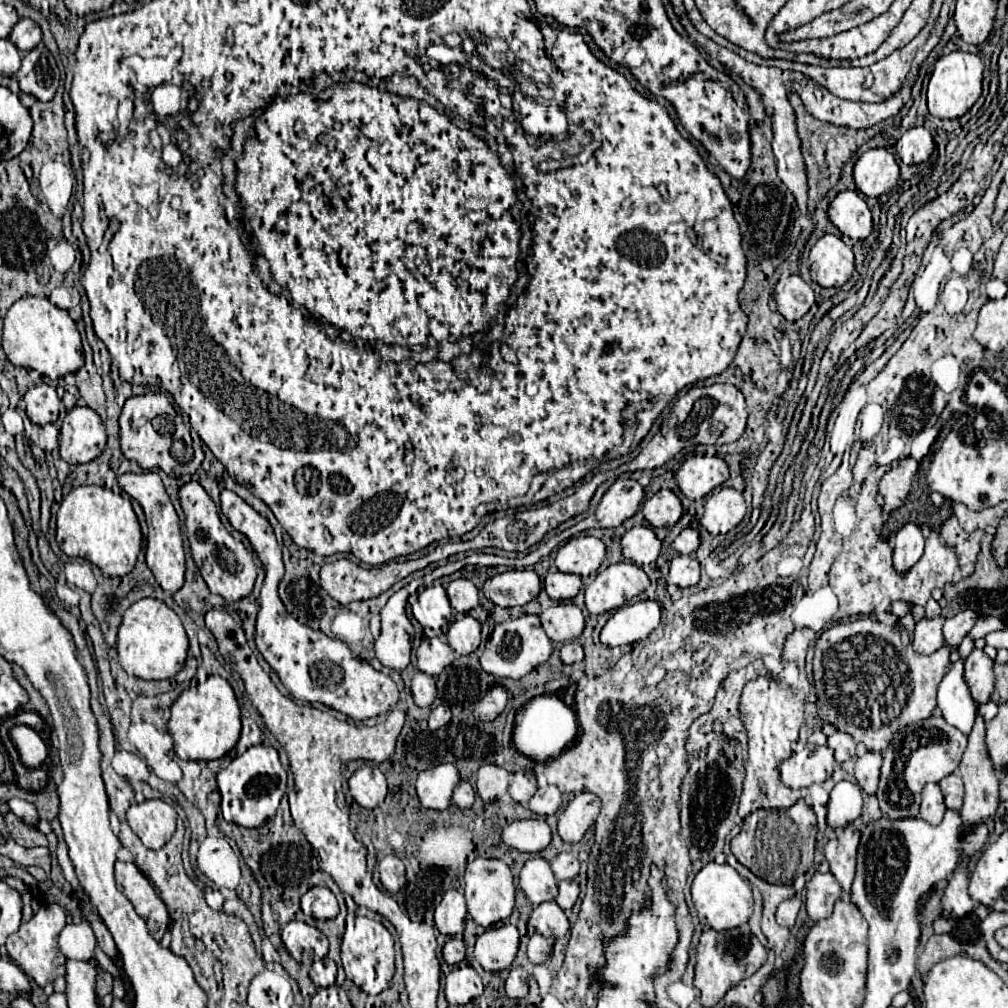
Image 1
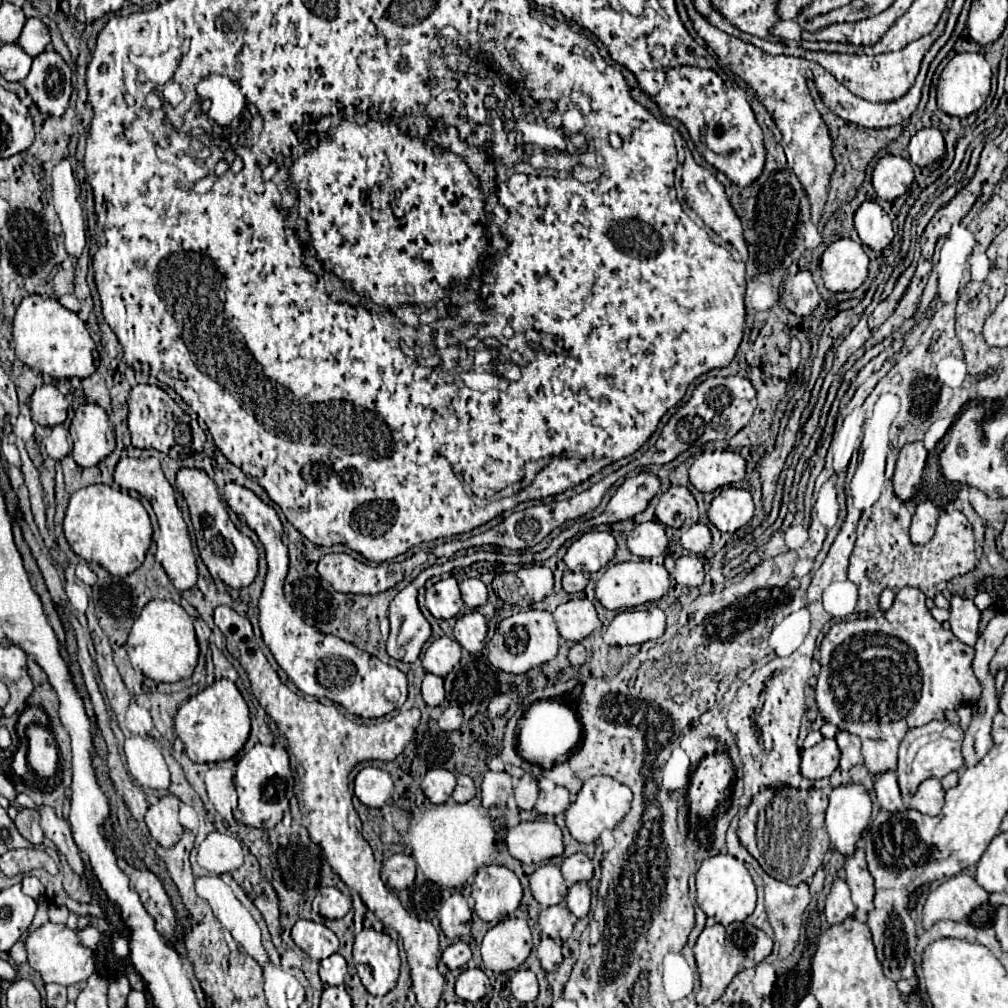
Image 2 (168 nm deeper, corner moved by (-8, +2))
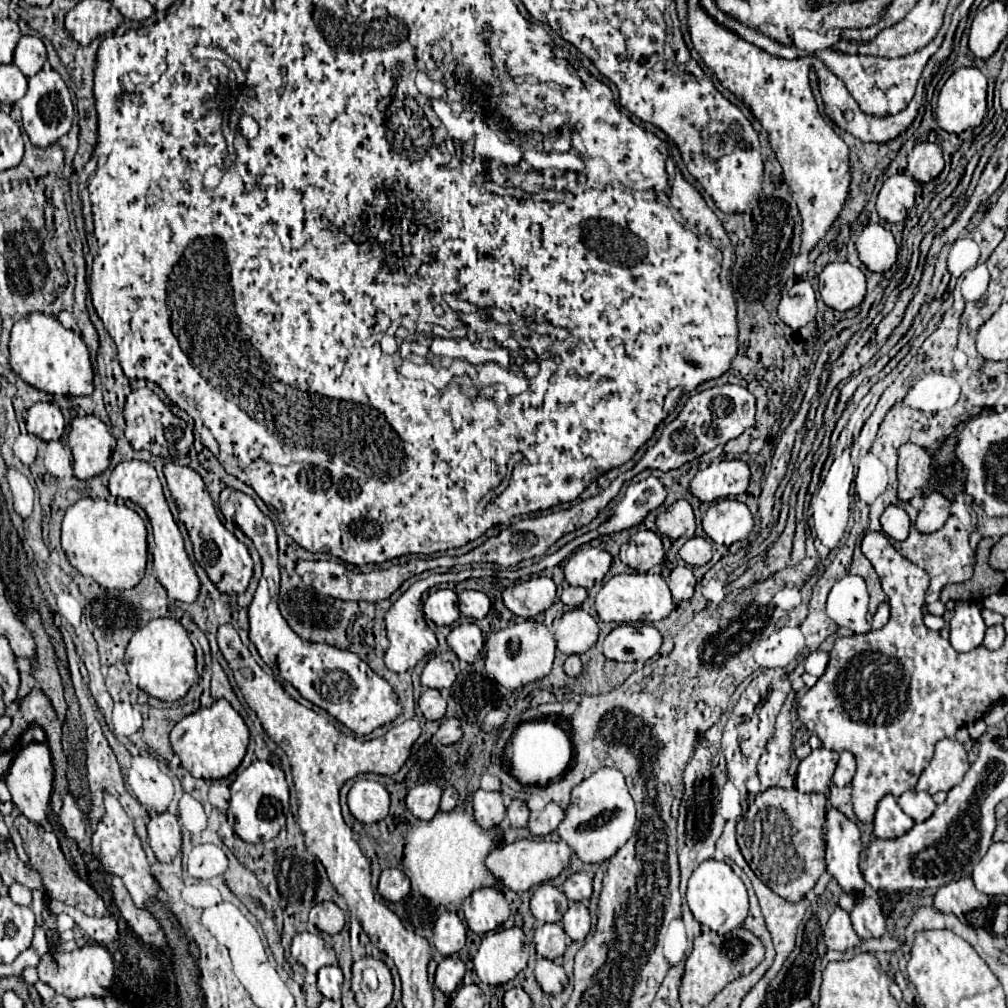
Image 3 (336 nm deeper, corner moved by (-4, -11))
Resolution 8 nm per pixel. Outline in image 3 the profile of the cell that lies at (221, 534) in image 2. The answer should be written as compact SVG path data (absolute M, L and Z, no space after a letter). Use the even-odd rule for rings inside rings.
M168 463L164 467L164 475L168 481L168 489L180 509L180 521L184 521L190 541L194 545L194 557L198 565L206 571L208 579L218 587L220 593L242 595L252 579L252 557L244 543L240 543L218 519L210 493L202 481L202 477L190 467L178 467Z

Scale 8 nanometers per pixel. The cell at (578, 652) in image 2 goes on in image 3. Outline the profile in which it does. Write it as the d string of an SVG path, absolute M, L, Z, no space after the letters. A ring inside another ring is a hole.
M570 655L570 657L566 659L566 663L564 663L564 671L566 671L568 677L578 677L580 671L582 671L582 661L580 661L580 657L578 657L578 655Z

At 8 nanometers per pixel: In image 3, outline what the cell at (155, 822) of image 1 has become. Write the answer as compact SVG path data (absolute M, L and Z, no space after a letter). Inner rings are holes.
M168 811L154 815L148 823L148 839L158 861L170 863L182 845L182 835L176 815Z

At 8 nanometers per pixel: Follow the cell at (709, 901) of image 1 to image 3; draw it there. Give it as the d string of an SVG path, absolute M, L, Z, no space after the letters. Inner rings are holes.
M708 859L700 863L698 869L688 879L688 891L686 891L686 901L690 905L690 911L694 919L700 925L710 927L718 935L726 935L734 929L738 929L746 915L748 915L748 893L742 883L742 879L732 871L732 867L724 861L714 861Z

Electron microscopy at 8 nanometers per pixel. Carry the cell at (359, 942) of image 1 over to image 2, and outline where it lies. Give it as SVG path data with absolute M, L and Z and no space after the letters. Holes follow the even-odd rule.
M364 928L356 934L354 962L364 988L372 996L388 994L398 980L400 956L396 942L372 928Z

